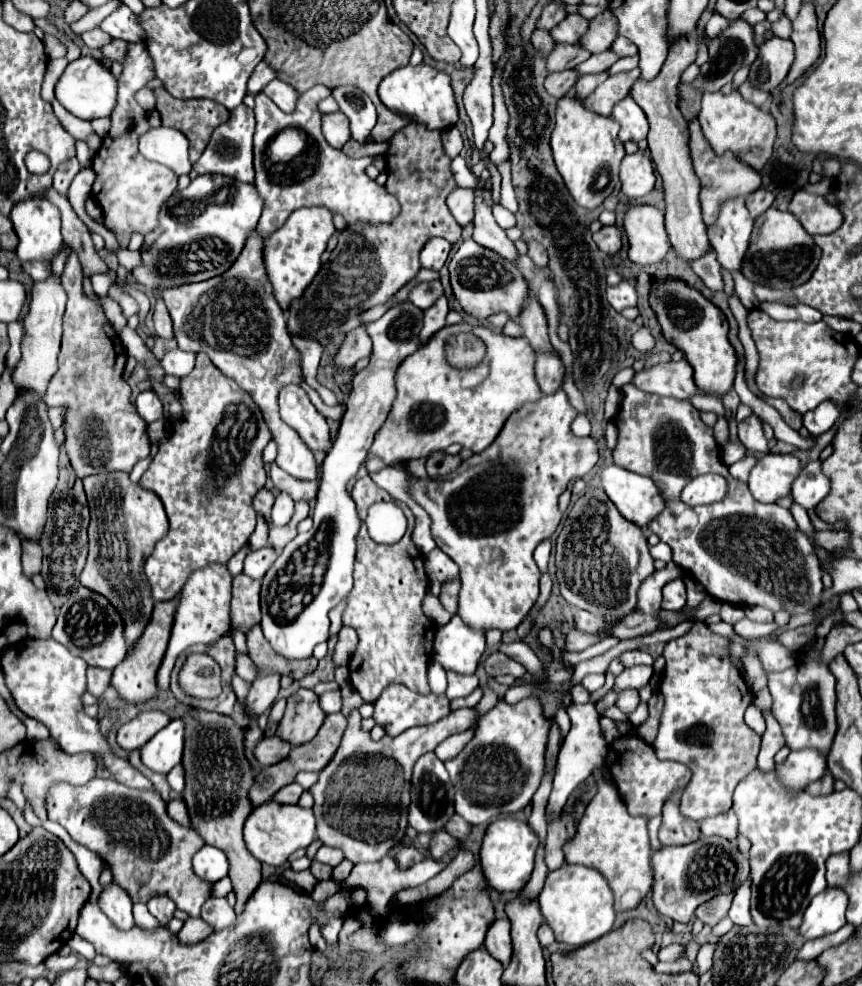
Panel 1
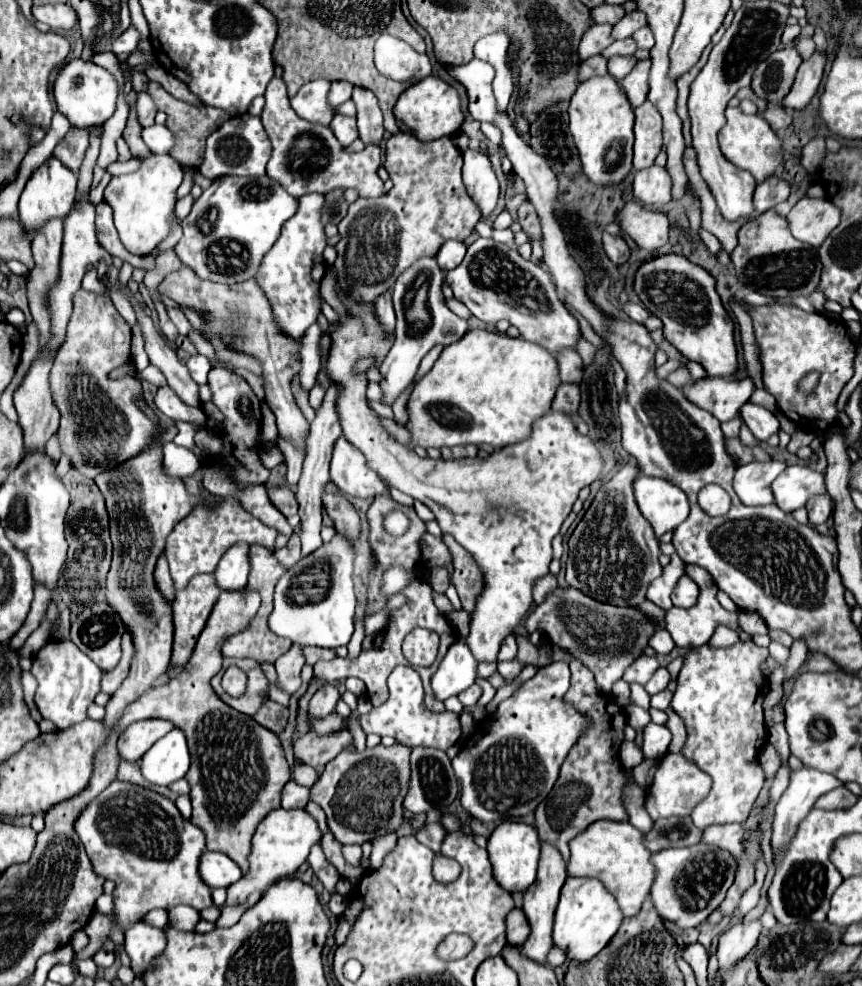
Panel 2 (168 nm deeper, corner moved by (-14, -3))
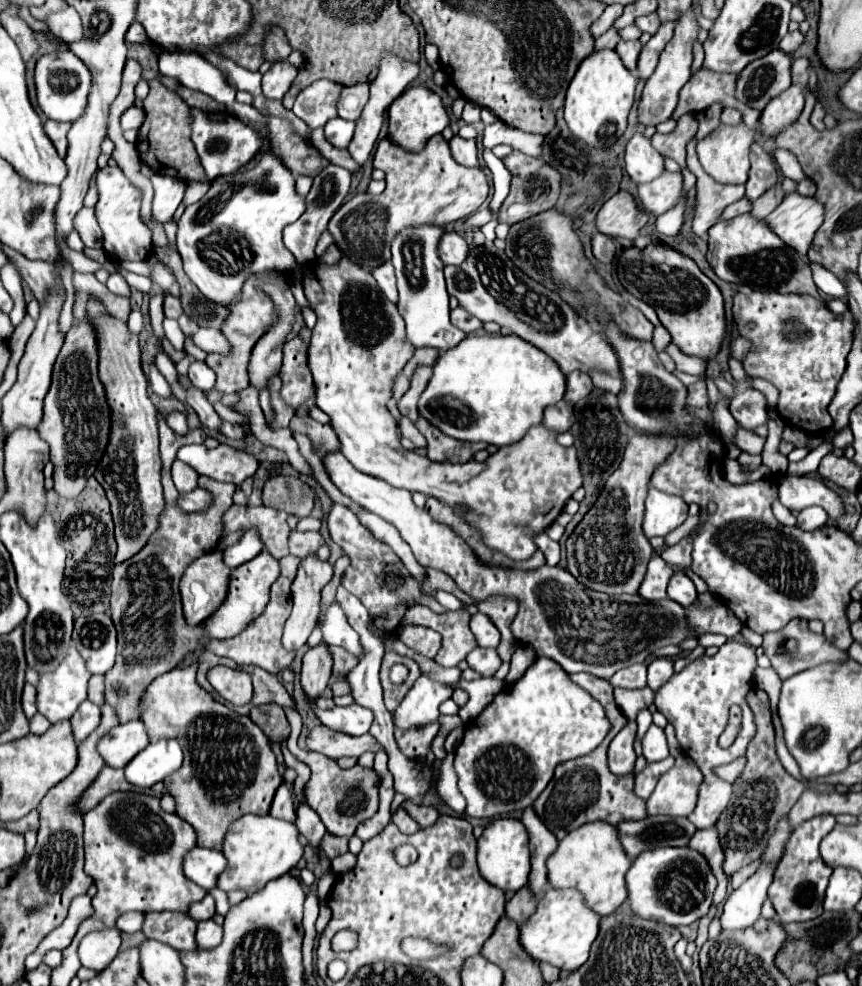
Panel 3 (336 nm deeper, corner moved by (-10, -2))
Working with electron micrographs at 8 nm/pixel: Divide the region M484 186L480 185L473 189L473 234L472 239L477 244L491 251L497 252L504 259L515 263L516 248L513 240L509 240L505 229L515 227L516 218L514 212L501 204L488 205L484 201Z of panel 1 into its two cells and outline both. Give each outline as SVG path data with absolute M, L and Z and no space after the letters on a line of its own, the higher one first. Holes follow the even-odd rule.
M482 185L473 189L474 228L472 239L477 244L490 248L504 259L515 263L517 251L513 240L509 240L505 229L496 223L491 205L484 201L484 193L485 188Z
M492 203L491 210L493 212L496 223L498 223L502 229L515 227L516 218L514 212L509 208L502 207L501 204Z

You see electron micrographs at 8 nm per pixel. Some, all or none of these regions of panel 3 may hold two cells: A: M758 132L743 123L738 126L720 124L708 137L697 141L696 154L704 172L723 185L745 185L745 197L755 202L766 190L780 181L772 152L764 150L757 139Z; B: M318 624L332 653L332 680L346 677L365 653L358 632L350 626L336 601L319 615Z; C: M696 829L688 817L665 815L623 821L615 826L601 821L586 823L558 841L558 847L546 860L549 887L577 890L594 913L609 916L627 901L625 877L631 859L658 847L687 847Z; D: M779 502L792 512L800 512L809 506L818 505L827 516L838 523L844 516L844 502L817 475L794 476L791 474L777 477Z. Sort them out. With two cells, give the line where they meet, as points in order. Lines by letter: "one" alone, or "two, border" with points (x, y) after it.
A: two, border (756, 138), (748, 150), (750, 164), (745, 184)
B: two, border (329, 645), (333, 644), (342, 647), (358, 659)
C: two, border (615, 826), (618, 841), (625, 853), (631, 858)
D: one

